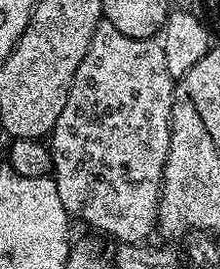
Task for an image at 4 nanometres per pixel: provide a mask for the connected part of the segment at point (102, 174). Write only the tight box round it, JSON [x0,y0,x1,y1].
[48,20,176,245]

